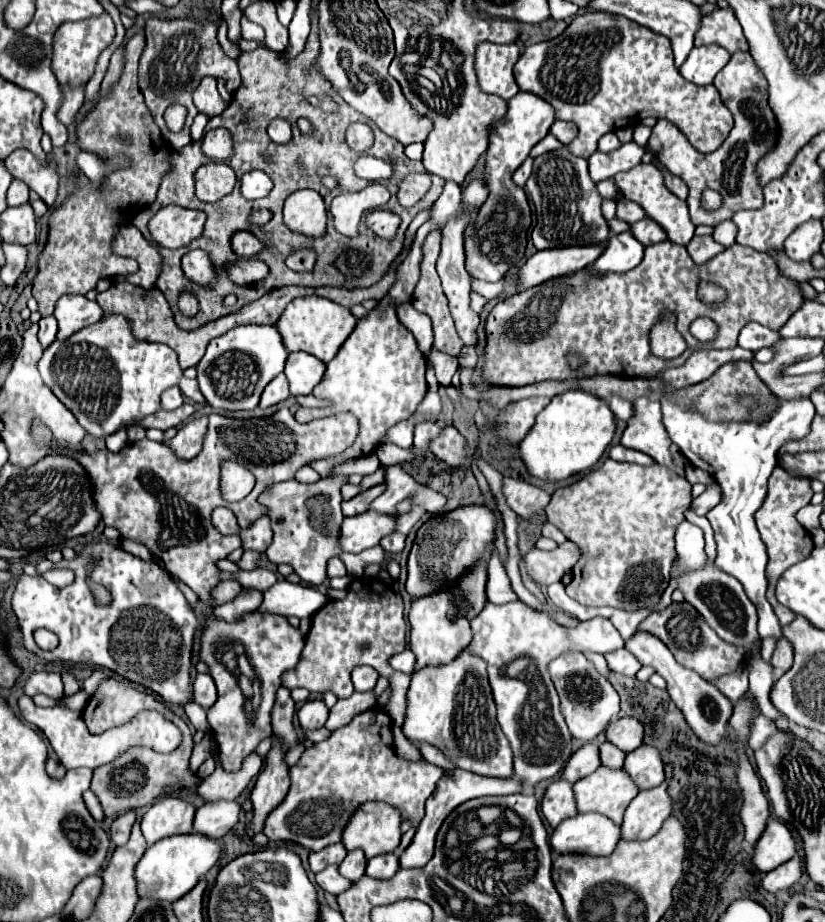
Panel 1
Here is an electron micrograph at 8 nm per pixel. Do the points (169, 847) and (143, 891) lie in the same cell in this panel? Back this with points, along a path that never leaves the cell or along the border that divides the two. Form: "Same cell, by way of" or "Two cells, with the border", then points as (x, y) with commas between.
Same cell, by way of (151, 869)

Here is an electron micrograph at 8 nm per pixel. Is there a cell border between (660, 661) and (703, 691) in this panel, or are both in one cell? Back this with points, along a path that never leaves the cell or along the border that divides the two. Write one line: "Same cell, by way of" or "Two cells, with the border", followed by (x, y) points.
Same cell, by way of (679, 679)

